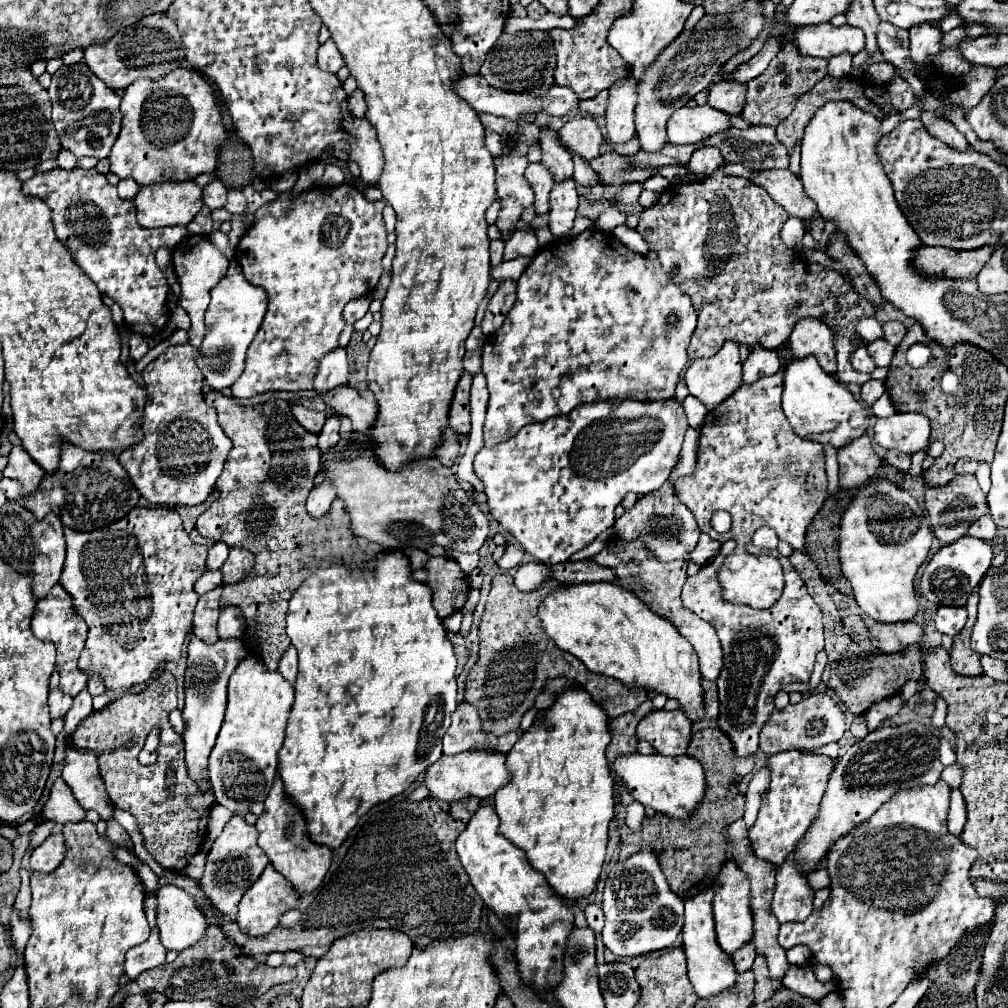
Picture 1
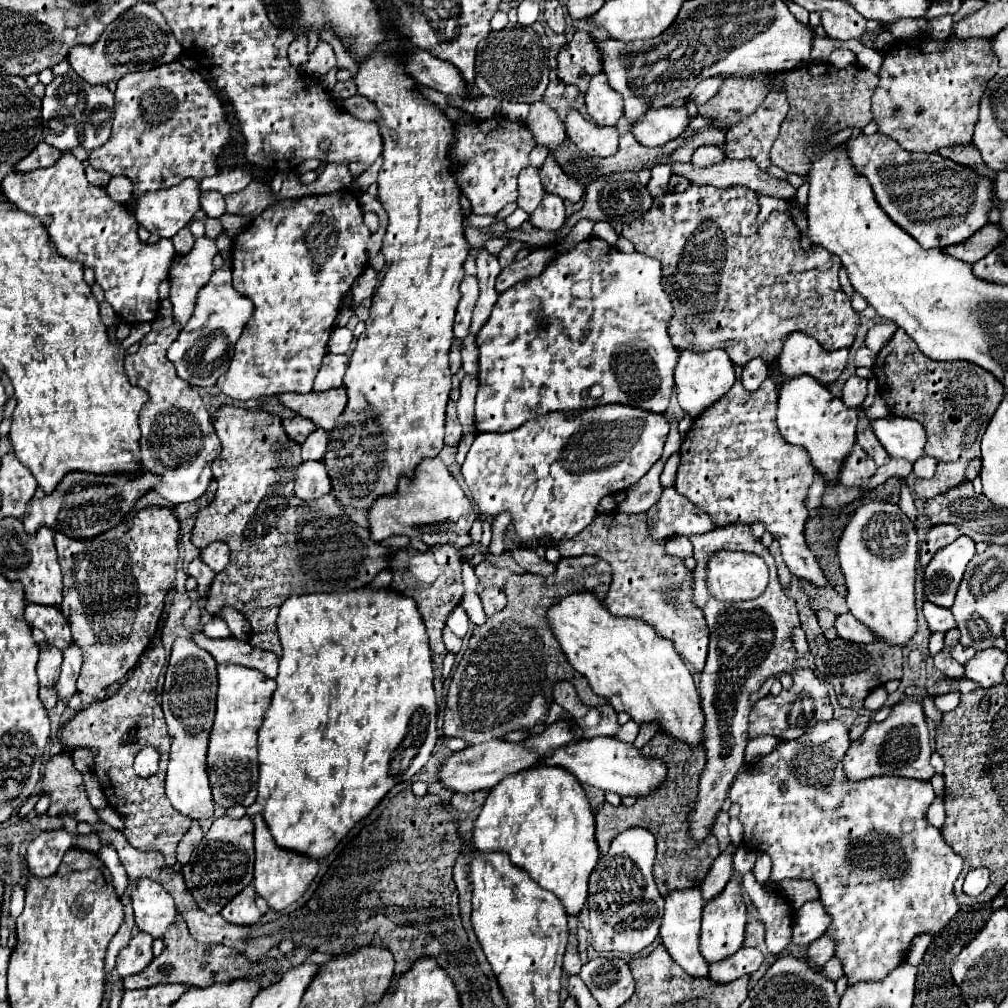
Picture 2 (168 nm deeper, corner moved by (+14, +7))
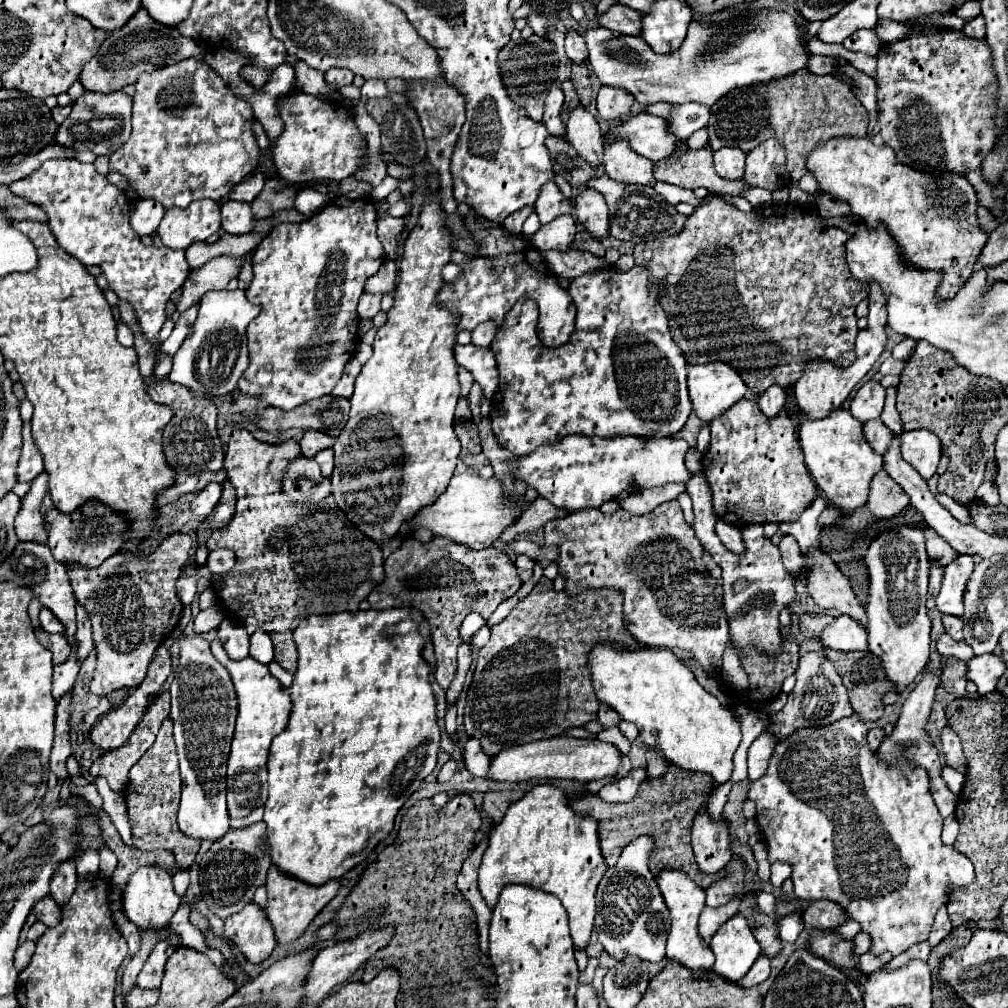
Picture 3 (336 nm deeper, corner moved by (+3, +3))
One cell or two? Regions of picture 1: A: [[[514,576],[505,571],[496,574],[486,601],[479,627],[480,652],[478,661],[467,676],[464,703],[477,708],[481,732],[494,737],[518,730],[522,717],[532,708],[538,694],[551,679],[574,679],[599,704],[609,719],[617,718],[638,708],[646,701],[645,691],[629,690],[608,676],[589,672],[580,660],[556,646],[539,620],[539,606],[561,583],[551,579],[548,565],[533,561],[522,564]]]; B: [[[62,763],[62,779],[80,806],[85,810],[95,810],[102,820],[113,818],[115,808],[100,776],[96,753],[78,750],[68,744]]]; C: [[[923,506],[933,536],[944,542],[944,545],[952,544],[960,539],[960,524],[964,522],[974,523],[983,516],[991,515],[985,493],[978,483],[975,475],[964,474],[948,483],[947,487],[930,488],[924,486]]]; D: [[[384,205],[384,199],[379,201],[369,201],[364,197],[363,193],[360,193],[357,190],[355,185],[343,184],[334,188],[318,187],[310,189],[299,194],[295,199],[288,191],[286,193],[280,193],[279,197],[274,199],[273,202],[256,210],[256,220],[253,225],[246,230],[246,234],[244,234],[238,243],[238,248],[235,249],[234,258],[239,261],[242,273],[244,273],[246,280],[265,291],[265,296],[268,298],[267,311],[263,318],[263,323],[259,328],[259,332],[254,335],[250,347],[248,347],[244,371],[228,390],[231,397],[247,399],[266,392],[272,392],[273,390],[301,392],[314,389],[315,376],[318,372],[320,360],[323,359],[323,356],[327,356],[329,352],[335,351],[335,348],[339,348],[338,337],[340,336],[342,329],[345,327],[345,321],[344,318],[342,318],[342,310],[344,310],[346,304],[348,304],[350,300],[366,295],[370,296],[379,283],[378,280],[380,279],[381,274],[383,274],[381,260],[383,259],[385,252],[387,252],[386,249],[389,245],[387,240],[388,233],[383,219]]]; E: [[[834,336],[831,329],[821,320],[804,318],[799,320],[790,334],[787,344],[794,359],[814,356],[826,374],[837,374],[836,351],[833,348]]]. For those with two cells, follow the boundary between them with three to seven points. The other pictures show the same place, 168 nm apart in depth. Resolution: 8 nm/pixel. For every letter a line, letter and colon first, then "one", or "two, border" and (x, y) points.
A: two, border (513, 577), (514, 584), (523, 591), (531, 591), (547, 578), (550, 579)
B: one
C: one
D: one
E: one

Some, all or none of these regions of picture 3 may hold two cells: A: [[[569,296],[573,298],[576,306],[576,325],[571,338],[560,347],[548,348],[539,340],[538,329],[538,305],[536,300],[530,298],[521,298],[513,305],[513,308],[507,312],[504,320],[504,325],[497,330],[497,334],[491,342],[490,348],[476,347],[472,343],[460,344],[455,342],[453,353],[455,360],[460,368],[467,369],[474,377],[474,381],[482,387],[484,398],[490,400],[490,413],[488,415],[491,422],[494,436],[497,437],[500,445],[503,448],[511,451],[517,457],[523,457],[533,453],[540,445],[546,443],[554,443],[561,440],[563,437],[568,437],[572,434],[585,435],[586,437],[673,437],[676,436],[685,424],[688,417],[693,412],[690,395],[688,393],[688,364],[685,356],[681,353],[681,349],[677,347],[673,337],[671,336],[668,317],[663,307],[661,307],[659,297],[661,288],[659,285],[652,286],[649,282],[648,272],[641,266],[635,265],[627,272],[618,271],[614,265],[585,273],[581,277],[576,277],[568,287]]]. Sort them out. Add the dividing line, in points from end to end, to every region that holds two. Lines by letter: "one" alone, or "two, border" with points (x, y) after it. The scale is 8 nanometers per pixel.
A: two, border (490, 347), (498, 372), (497, 390), (490, 399)

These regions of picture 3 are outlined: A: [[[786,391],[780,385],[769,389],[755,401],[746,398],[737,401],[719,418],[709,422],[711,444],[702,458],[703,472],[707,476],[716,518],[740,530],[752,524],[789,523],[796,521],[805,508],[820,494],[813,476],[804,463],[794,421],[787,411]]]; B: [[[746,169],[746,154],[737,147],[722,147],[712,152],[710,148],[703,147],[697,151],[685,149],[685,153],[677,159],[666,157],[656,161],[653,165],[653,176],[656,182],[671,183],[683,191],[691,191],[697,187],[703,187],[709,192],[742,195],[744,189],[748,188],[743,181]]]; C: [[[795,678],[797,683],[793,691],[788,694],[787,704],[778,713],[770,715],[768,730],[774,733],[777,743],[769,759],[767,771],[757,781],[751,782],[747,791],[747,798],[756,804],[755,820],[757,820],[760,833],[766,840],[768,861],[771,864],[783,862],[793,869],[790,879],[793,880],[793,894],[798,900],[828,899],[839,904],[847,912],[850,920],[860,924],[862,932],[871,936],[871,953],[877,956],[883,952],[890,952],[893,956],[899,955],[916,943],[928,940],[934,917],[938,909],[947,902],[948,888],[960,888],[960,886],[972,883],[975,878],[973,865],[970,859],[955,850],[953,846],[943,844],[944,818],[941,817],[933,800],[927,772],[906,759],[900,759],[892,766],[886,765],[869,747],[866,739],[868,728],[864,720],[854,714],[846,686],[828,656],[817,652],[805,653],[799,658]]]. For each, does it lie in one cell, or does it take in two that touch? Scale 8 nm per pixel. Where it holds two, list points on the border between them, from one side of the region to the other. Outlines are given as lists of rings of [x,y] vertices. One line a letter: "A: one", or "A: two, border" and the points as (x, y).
A: two, border (755, 401), (757, 407), (767, 417), (773, 417), (782, 409), (786, 410)
B: two, border (712, 152), (713, 168), (719, 175), (727, 180), (742, 180)
C: two, border (853, 714), (829, 724), (799, 727), (784, 739), (777, 740)

